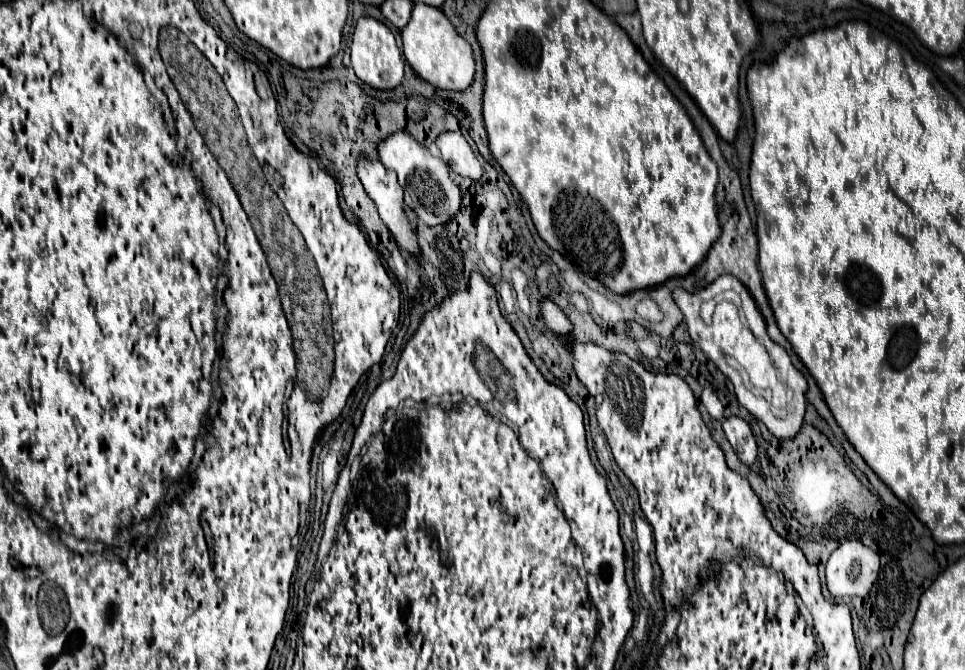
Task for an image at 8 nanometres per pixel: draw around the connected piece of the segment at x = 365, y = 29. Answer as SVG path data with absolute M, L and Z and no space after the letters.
M360 17L352 35L350 45L350 57L352 57L352 69L358 75L360 81L368 83L374 89L396 89L402 83L404 77L404 61L400 57L400 49L396 45L396 39L392 31L374 17Z

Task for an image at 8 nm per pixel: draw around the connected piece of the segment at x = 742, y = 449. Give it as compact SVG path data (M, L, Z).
M730 417L724 423L724 433L726 433L730 445L734 447L734 451L738 453L740 461L746 463L748 467L754 467L758 463L758 445L754 441L750 425L746 421L742 421L740 417Z

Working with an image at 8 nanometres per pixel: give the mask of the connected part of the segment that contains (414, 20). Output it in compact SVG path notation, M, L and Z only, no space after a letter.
M414 3L412 17L408 25L402 29L402 49L406 61L412 65L412 69L432 83L438 89L452 89L452 91L464 91L474 81L474 57L470 45L456 33L448 17L426 3Z

